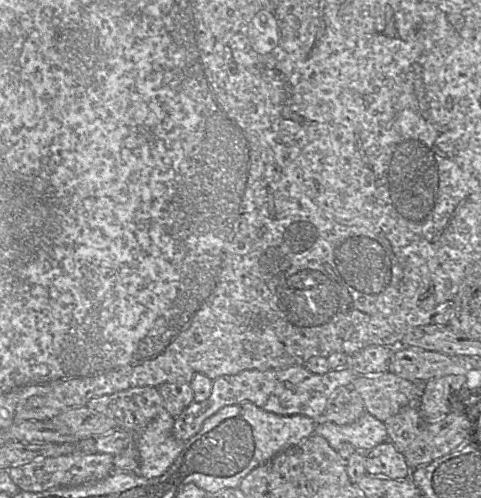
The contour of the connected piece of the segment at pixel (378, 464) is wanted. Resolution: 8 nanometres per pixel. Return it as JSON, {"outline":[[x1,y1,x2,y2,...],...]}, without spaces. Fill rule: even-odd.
{"outline":[[389,440,366,453,365,469,366,474,391,479,411,478,413,470,406,463,404,454,399,452]]}

